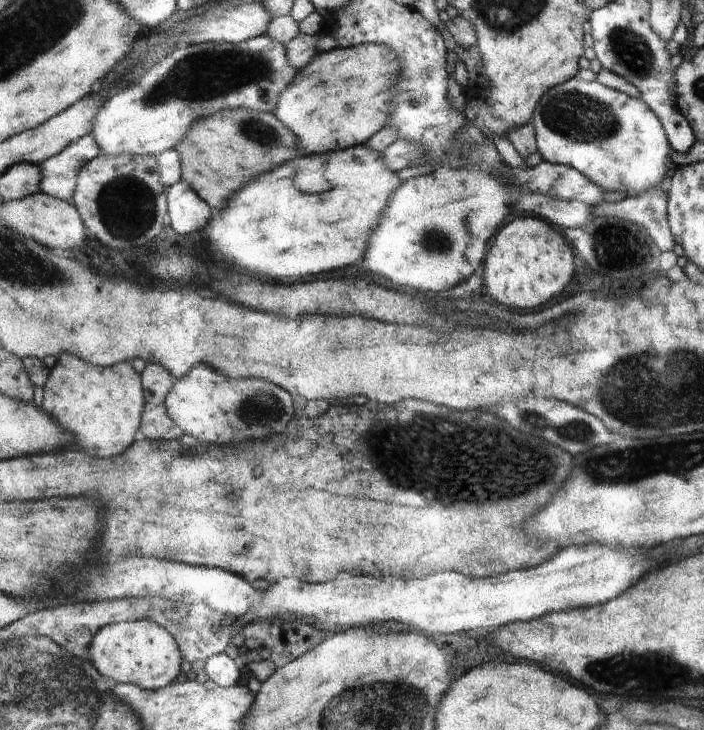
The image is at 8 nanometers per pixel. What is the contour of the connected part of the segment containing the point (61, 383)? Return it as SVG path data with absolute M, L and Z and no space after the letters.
M66 354L66 358L60 358L60 364L58 364L58 366L54 368L54 372L52 372L51 378L45 387L44 400L46 400L46 402L44 402L44 408L46 408L70 434L74 434L76 442L78 442L86 452L90 452L91 456L112 458L112 456L116 456L116 454L124 454L130 446L133 446L138 441L136 440L136 436L138 436L138 432L140 432L143 424L143 415L146 409L146 394L144 394L144 388L142 388L142 376L136 372L136 368L134 368L130 362L128 362L128 364L122 364L122 366L114 366L114 368L100 368L100 366L94 366L94 364L86 362L86 360L82 360L82 358L76 358L76 356L72 356L72 354Z

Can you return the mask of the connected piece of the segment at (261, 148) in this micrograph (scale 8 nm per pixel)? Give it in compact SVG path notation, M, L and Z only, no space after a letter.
M220 109L217 113L203 117L193 126L186 141L177 147L183 159L183 180L216 211L225 206L227 199L251 179L279 167L285 161L303 156L297 146L296 138L274 114L251 109Z

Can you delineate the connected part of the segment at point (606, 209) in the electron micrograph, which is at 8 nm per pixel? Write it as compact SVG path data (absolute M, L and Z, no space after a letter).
M665 186L646 190L637 196L626 196L617 202L602 202L593 206L595 217L611 217L636 223L649 232L653 242L662 251L675 246L667 218L667 192Z

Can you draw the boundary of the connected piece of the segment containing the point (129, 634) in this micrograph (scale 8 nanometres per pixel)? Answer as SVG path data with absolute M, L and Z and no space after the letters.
M152 620L125 621L106 626L93 639L91 662L116 683L131 683L149 690L166 689L182 674L185 656L174 636Z

